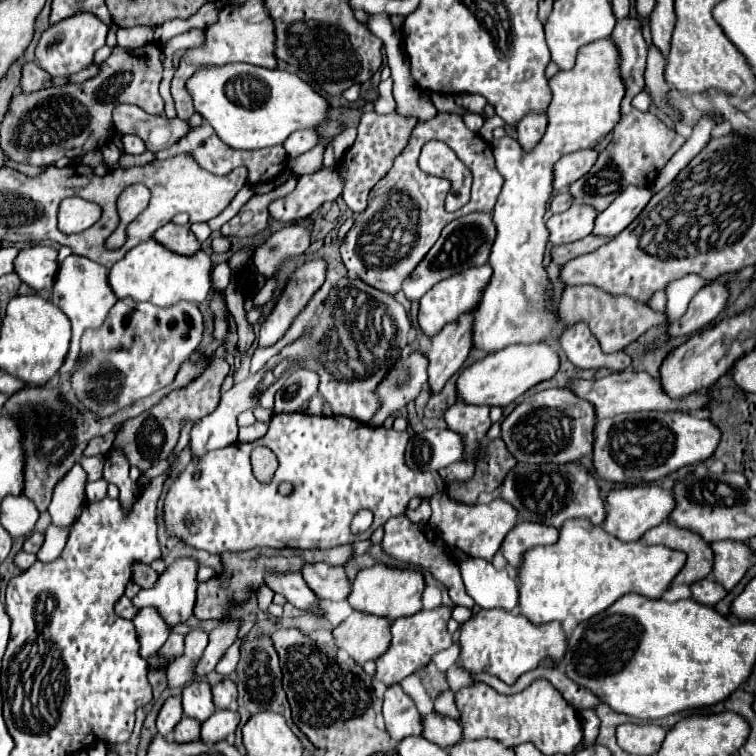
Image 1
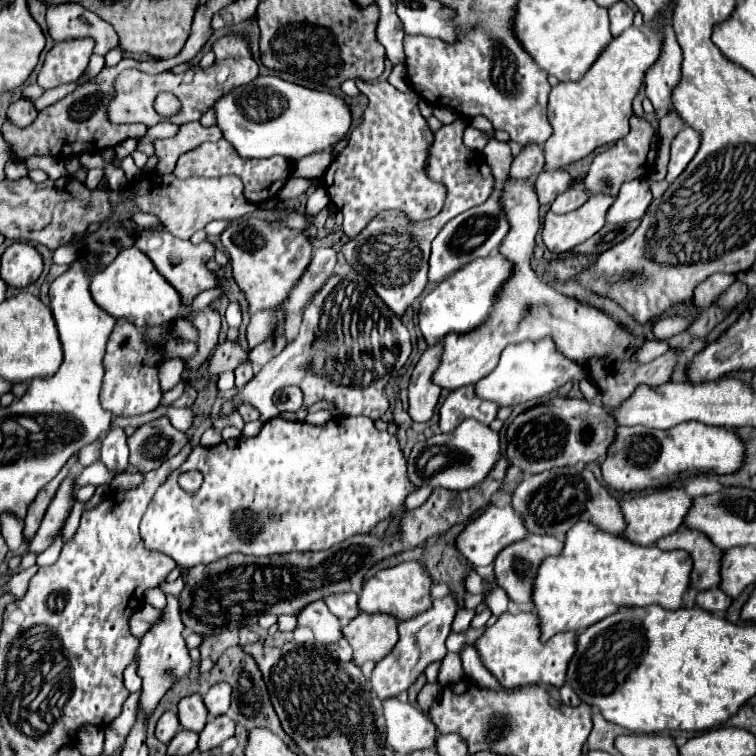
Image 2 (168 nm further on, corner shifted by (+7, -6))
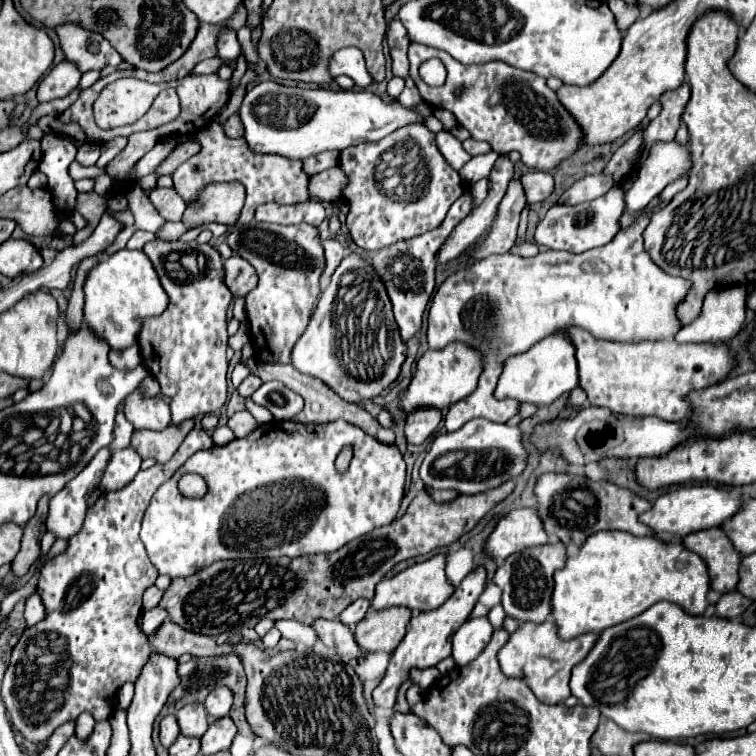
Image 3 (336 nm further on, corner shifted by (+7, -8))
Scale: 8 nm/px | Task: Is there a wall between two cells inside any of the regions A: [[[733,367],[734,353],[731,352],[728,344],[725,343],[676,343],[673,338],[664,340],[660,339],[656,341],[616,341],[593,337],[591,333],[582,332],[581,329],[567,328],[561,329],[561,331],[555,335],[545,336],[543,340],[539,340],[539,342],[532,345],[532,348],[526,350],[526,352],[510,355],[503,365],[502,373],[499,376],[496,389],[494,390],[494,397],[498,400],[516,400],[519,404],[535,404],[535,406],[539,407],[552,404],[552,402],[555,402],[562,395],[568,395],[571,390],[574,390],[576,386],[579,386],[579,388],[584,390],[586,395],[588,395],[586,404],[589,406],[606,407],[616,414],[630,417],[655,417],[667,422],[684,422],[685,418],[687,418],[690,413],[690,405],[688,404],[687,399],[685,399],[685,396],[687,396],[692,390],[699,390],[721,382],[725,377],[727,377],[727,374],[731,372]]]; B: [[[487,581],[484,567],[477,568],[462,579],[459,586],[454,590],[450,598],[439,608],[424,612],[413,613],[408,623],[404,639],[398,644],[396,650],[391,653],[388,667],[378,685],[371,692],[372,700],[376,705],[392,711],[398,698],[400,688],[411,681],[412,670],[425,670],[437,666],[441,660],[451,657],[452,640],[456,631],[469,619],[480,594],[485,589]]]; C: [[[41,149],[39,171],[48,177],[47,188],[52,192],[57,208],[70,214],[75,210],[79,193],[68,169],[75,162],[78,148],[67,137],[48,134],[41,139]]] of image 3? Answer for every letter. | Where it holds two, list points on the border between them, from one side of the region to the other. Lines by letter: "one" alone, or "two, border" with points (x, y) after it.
A: two, border (558, 333), (565, 335), (574, 349), (578, 385)
B: one
C: one

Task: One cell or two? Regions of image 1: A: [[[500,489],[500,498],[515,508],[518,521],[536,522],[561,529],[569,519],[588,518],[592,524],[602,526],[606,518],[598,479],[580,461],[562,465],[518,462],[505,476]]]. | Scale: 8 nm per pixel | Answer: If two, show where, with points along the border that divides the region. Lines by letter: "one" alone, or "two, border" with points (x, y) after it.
A: one

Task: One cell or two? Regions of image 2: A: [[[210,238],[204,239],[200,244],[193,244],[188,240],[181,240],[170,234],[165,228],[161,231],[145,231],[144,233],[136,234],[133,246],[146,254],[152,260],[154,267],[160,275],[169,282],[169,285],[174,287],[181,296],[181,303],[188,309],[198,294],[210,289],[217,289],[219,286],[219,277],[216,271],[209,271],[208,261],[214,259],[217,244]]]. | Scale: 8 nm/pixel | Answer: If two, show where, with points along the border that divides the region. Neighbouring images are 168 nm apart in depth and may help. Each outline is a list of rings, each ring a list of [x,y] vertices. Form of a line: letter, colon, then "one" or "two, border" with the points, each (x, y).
A: one

